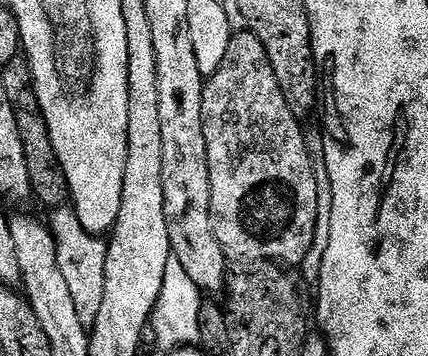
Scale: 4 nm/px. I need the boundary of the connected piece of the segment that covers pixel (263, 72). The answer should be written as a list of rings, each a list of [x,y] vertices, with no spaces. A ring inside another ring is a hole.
[[[248,32],[234,33],[227,44],[223,64],[204,79],[201,87],[201,135],[205,138],[205,158],[209,162],[209,228],[212,241],[219,244],[230,263],[257,262],[253,264],[297,268],[315,244],[313,174],[301,166],[305,158],[305,138],[293,130],[296,121],[298,119],[285,103],[259,40]]]

